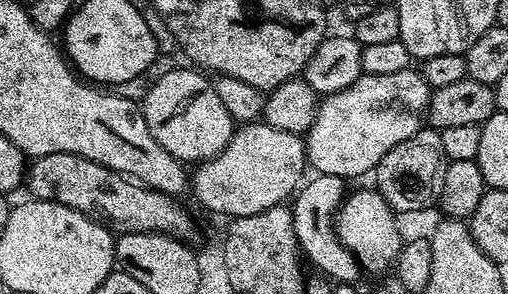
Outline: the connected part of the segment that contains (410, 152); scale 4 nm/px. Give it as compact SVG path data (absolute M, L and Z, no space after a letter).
M422 126L399 146L391 146L371 173L376 192L389 203L394 213L421 212L438 203L441 195L441 173L446 165L445 151L438 129Z

